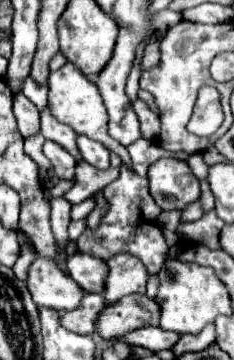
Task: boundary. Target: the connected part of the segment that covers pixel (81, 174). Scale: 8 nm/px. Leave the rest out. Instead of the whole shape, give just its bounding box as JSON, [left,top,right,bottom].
[64,160,120,204]

